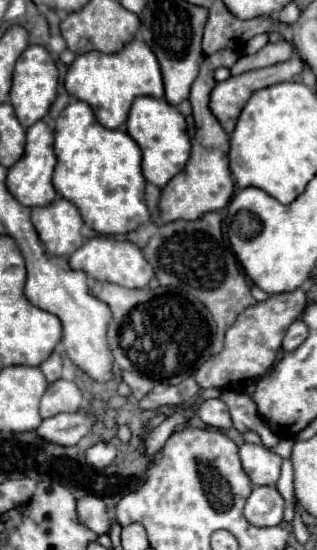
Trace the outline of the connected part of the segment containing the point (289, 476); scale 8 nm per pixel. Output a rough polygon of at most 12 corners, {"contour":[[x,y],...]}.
{"contour":[[281,472],[277,490],[287,502],[285,520],[293,520],[293,472]]}

